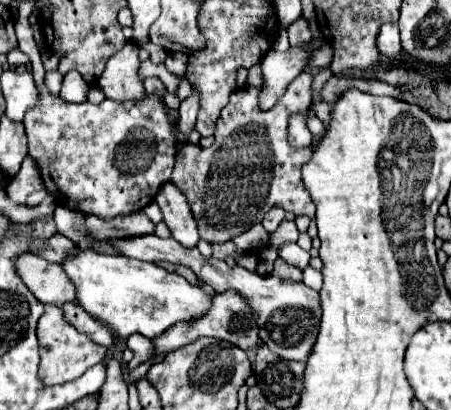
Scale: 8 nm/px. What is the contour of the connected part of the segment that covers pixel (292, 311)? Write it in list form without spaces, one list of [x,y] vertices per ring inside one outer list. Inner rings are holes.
[[[155,234],[139,236],[135,240],[109,240],[113,246],[117,246],[125,256],[147,260],[147,262],[173,262],[189,266],[197,278],[205,284],[209,284],[215,292],[227,292],[235,290],[241,292],[241,298],[253,308],[259,322],[259,338],[269,346],[269,350],[285,360],[299,360],[305,362],[311,346],[315,344],[319,322],[321,322],[321,302],[319,292],[307,288],[303,282],[283,280],[277,276],[259,276],[253,272],[247,272],[241,266],[227,266],[225,260],[205,258],[197,248],[185,248],[173,238],[159,238]]]

